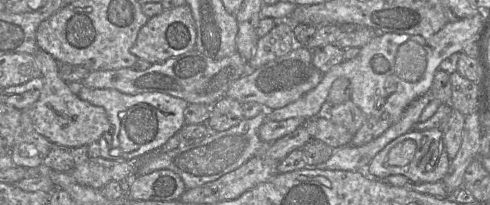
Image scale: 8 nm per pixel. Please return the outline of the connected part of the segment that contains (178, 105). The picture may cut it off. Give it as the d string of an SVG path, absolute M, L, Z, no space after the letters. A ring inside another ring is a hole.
M82 82L68 83L70 89L82 100L105 109L109 122L113 146L101 137L98 140L100 157L108 160L134 159L150 153L158 153L171 137L185 125L184 112L188 102L160 92L124 94L115 89L94 89Z

